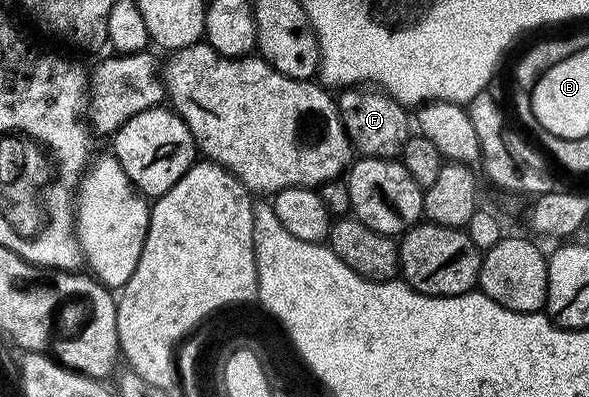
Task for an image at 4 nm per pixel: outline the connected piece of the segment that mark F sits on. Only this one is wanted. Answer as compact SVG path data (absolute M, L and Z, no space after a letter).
M349 87L340 92L338 105L348 137L362 156L396 160L404 154L413 123L401 102L375 87Z

